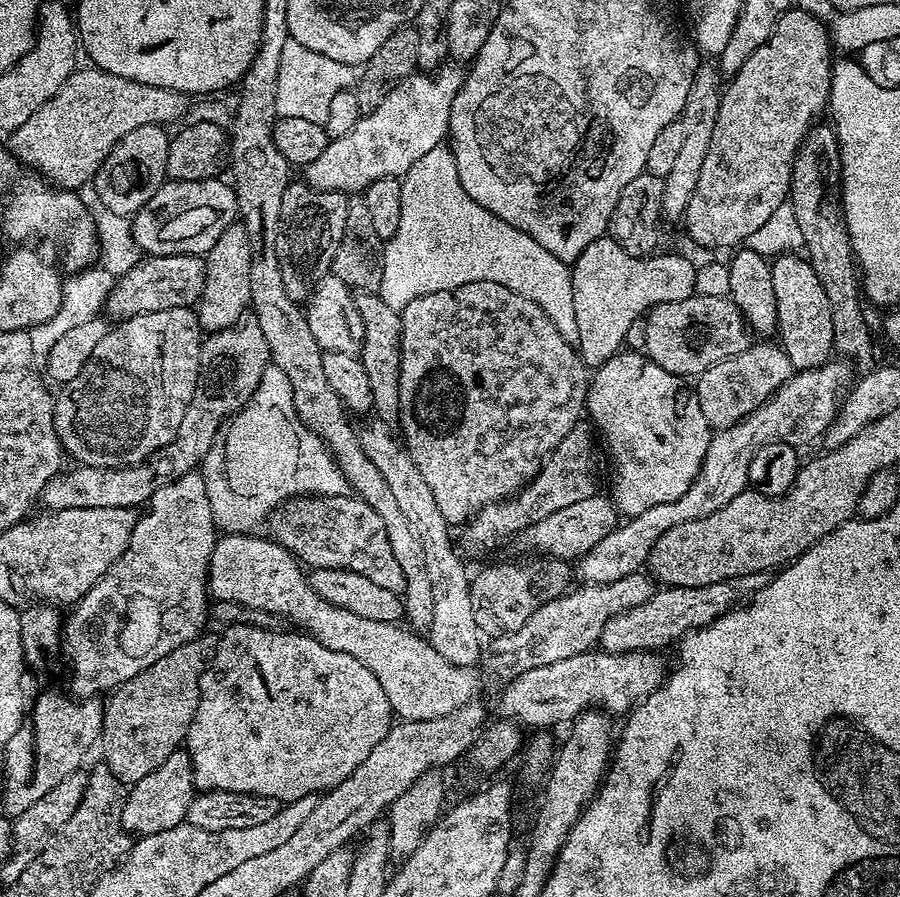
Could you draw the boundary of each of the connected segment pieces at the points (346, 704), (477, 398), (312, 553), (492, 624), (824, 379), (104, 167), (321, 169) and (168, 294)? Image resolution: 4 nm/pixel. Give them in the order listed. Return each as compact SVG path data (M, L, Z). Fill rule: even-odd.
M230 624L219 633L216 653L212 664L204 671L204 677L200 679L200 697L198 698L198 710L194 710L194 718L190 722L186 751L192 763L194 782L200 792L251 792L253 796L265 796L266 798L278 798L281 804L289 804L298 798L315 796L329 792L334 786L346 782L366 757L386 734L394 723L394 713L390 706L390 700L382 688L378 678L358 662L358 658L350 658L350 654L342 654L338 650L330 650L322 646L313 636L300 630L294 632L276 632L275 627L259 628L256 624Z
M466 282L466 286L454 286L454 290L434 290L434 294L422 294L422 298L414 298L414 302L410 302L399 313L401 374L398 378L398 428L402 433L402 443L410 458L414 458L414 466L418 466L422 479L430 486L434 502L438 502L438 510L442 510L442 518L446 518L449 525L463 526L488 504L507 500L508 497L515 496L525 484L530 483L545 457L549 456L570 434L571 428L582 420L588 403L590 369L584 364L579 351L573 344L566 342L562 334L558 334L554 322L550 322L548 315L538 305L530 302L530 298L522 298L522 294L506 286L498 286L498 282Z
M355 495L347 496L302 496L284 501L266 521L271 539L287 548L301 565L313 568L337 568L350 570L370 578L396 593L403 593L406 578L386 578L386 566L380 562L386 560L386 528L382 518L366 506L366 502Z
M542 555L525 560L528 560L525 564L492 564L471 577L470 602L474 602L474 622L485 637L518 630L541 604L569 591L572 576L574 580L574 568L569 561Z
M833 358L828 363L805 372L797 371L765 404L758 406L758 410L751 412L742 422L719 429L713 435L704 466L690 490L686 490L686 494L682 494L682 498L674 502L650 506L650 510L642 510L642 514L629 516L617 523L615 530L606 534L602 542L579 557L579 579L585 584L605 584L618 582L618 578L626 578L626 574L641 571L647 565L650 550L654 550L654 542L658 542L658 538L662 538L662 534L666 534L670 526L694 522L694 518L706 518L706 514L722 510L722 506L726 506L730 498L749 487L750 462L763 444L781 440L793 446L801 446L800 444L819 441L842 407L842 397L849 391L852 372L854 373L853 365L840 358Z
M159 124L138 126L138 130L130 130L126 138L122 138L110 150L94 177L96 196L100 199L100 208L106 212L135 216L136 212L166 182L166 154L168 153L169 133Z
M445 62L434 74L413 74L401 80L380 104L361 115L354 130L329 139L321 156L303 169L303 179L319 192L360 194L378 178L403 177L422 154L445 143L450 110L465 75L459 63Z
M186 254L145 255L133 268L126 270L126 274L115 277L103 311L109 312L107 315L119 322L154 310L192 308L199 301L203 285L204 260L201 257Z

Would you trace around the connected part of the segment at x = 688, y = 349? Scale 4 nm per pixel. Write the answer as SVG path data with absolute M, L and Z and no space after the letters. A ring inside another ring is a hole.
M695 294L685 301L662 302L649 309L642 320L642 348L648 359L670 374L695 378L714 362L734 358L742 350L752 347L753 333L744 321L744 315L728 296Z

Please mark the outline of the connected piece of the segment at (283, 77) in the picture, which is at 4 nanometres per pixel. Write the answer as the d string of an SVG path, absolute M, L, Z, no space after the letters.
M289 37L282 50L279 66L279 88L276 95L277 115L284 119L303 118L310 122L324 123L330 112L330 103L334 95L351 89L356 82L356 70L353 65L337 62L324 54L317 54Z

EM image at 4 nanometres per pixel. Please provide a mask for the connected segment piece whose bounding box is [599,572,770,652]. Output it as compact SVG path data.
M755 572L745 576L735 576L722 582L714 582L710 586L697 588L661 587L653 591L651 598L642 602L642 606L630 606L610 622L600 634L599 647L605 652L650 652L664 650L667 644L675 645L684 639L689 632L705 628L712 624L722 614L737 607L749 598L762 591L770 579L767 572Z

